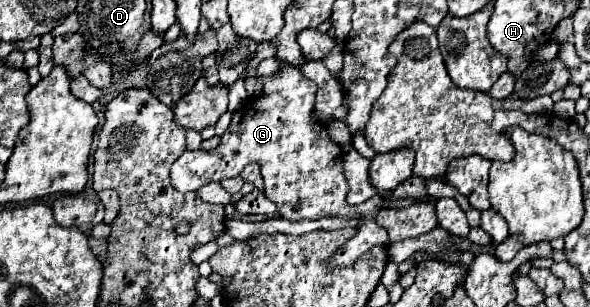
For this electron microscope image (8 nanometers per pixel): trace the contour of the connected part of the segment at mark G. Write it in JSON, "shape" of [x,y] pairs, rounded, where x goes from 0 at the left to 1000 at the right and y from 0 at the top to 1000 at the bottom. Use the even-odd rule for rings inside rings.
{"shape":[[[481,215],[475,235],[444,254],[444,267],[447,300],[437,319],[427,319],[414,358],[397,365],[393,404],[366,489],[315,489],[295,528],[288,560],[292,606],[302,625],[336,625],[346,599],[397,580],[414,541],[437,528],[444,541],[451,638],[468,664],[475,697],[519,697],[519,684],[549,684],[549,658],[566,658],[566,697],[607,697],[603,710],[617,717],[607,762],[563,834],[566,866],[593,866],[627,808],[654,801],[654,749],[634,717],[647,638],[634,638],[610,671],[586,664],[590,599],[580,567],[580,489],[559,456],[553,410],[529,384],[536,274],[495,215]]]}

